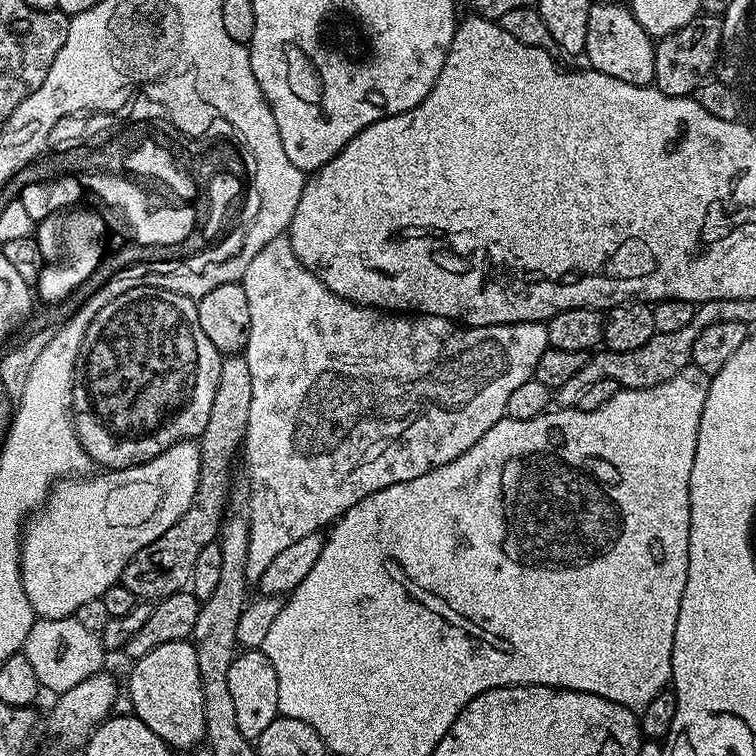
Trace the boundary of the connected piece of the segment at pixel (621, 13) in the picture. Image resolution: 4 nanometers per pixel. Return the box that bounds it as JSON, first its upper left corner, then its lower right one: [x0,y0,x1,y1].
[583,3,656,88]

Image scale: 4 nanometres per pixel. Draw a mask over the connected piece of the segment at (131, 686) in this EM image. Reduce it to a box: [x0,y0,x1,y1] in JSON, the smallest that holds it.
[128,640,206,750]

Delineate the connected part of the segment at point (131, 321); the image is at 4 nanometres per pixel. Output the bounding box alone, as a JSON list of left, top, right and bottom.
[72,286,221,470]

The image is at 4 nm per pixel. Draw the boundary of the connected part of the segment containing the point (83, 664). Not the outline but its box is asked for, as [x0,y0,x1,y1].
[22,616,106,694]

